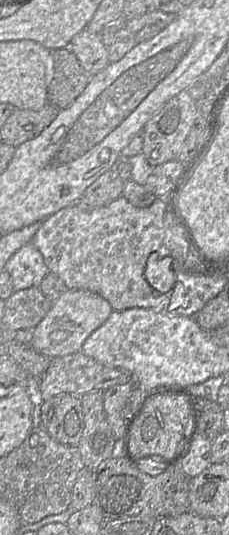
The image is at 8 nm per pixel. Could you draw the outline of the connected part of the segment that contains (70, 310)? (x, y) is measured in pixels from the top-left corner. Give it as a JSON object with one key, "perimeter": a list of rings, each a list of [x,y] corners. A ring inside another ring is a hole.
{"perimeter":[[[66,289],[53,302],[46,316],[33,328],[31,347],[49,358],[79,352],[86,338],[108,319],[112,311],[110,303],[97,293]]]}

